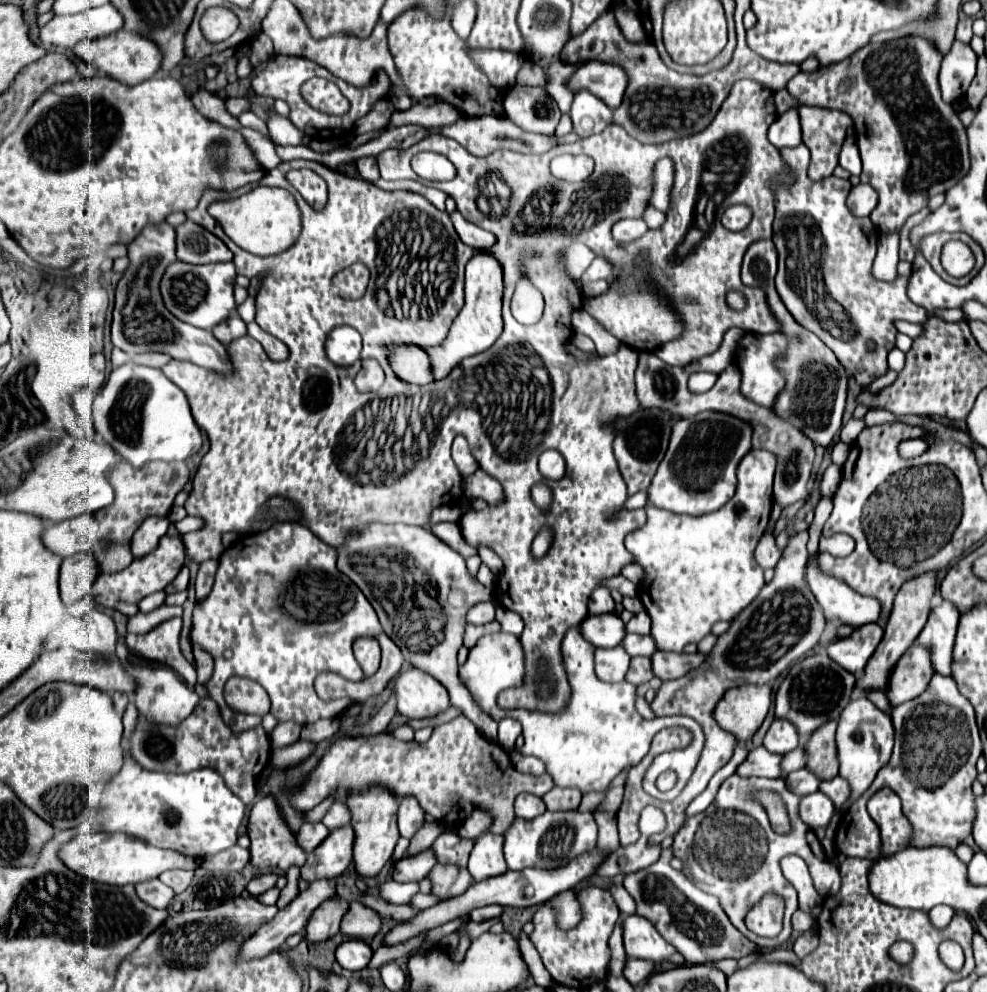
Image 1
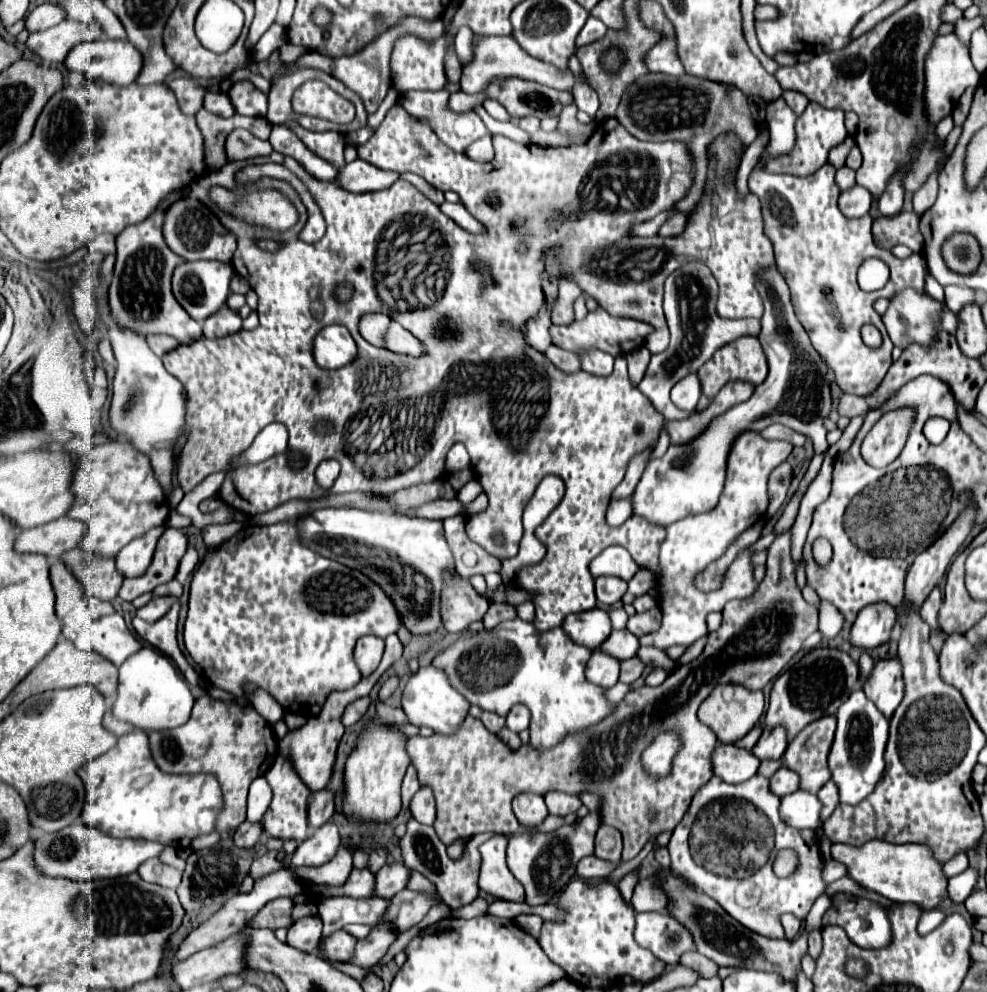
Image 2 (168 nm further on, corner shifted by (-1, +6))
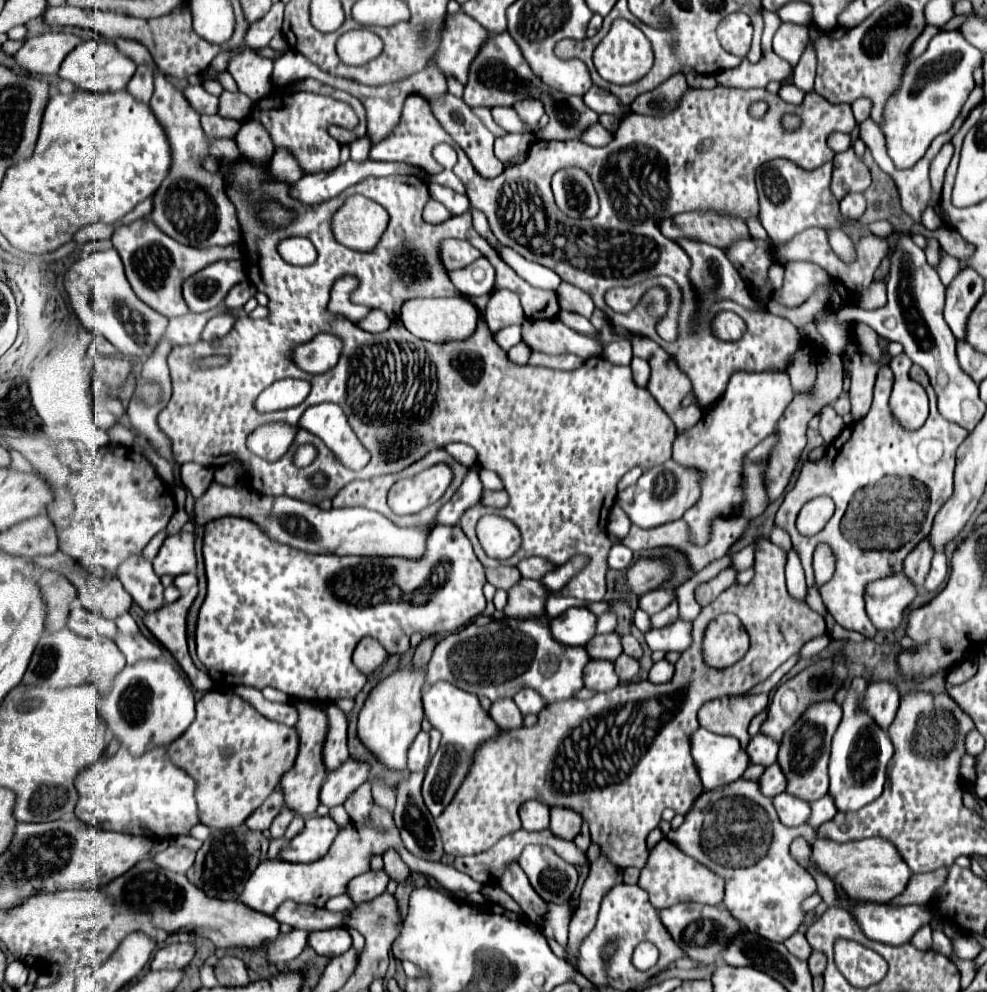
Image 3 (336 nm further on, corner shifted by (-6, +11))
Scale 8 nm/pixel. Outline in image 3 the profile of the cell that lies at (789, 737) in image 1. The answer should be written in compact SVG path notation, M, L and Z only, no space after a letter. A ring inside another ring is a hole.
M756 734L746 748L752 764L762 764L762 766L774 764L776 756L778 756L778 750L780 750L778 742L772 740L770 736L762 736L762 734Z

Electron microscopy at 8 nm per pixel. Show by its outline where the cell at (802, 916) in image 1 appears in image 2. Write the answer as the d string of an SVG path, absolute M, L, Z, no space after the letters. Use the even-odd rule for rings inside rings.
M781 915L781 923L785 927L785 939L787 941L793 941L793 937L799 933L801 929L801 921L795 917L795 915Z

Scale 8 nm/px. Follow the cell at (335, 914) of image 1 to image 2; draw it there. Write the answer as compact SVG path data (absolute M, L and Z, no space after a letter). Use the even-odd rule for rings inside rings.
M301 917L287 929L287 945L303 953L315 953L321 939L321 921L317 917Z

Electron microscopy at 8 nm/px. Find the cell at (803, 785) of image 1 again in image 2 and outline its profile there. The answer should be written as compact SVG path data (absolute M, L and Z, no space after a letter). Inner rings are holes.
M779 767L773 777L771 777L771 793L775 793L777 797L795 793L799 789L799 777L795 777L795 773L791 773L785 767Z

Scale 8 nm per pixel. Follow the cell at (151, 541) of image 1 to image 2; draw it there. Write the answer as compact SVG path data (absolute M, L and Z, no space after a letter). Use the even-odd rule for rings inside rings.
M163 525L155 527L151 529L151 533L145 533L143 537L131 541L119 551L119 555L115 557L115 565L123 577L141 577L147 571L163 529Z

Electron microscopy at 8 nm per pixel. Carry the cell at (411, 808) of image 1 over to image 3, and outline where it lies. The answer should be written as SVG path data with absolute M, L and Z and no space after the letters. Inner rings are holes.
M420 732L408 750L408 770L410 772L424 772L428 766L428 732Z

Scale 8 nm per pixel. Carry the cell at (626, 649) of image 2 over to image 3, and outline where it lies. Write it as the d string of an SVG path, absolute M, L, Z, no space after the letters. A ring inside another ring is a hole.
M618 632L598 634L598 636L594 636L594 640L590 640L586 644L586 650L588 650L590 658L596 658L596 660L612 660L614 662L624 652L620 640L622 640L622 634L618 634Z

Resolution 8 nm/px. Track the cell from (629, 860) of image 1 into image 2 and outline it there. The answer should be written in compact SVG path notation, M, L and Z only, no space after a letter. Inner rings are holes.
M589 855L589 857L583 857L579 863L577 863L577 877L581 877L581 879L603 879L603 877L607 877L613 869L615 869L617 865L611 865L609 861L599 861L599 859L595 859L593 855Z

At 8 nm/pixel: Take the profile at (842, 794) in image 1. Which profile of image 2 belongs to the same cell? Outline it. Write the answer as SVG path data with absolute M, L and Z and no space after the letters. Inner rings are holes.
M833 781L825 783L825 785L821 787L821 791L817 793L817 797L819 797L821 805L823 805L823 809L821 809L821 821L825 821L827 817L831 817L831 813L833 813L835 807L839 805L839 793L837 793L837 789L835 789L835 783L833 783Z

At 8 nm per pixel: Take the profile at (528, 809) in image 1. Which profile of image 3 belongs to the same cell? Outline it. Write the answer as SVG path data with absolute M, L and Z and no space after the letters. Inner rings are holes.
M528 800L520 806L520 818L522 818L522 828L528 832L538 832L548 828L550 824L550 808L546 804L540 804L536 800Z

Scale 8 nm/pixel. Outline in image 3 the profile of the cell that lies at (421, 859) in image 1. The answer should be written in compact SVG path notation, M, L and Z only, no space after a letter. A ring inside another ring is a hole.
M370 870L364 872L360 876L356 876L350 884L348 884L348 896L354 900L354 904L362 904L368 902L376 896L380 896L382 892L386 892L386 886L390 882L390 876L386 874L386 870Z

